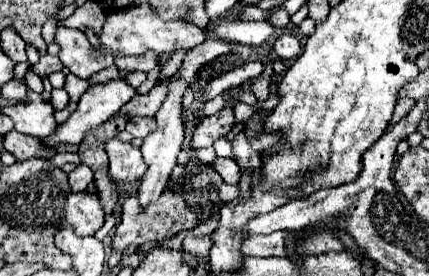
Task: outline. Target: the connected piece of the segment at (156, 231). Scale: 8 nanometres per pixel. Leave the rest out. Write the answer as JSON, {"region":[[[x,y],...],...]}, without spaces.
{"region":[[[165,191],[155,203],[151,203],[145,209],[139,205],[137,197],[127,197],[123,203],[123,211],[121,211],[121,223],[117,225],[117,233],[111,243],[111,251],[125,253],[129,245],[135,245],[139,249],[147,241],[159,241],[159,239],[173,237],[177,231],[191,229],[197,223],[199,223],[199,207],[187,205],[183,199],[179,199],[177,195],[169,191]]]}

